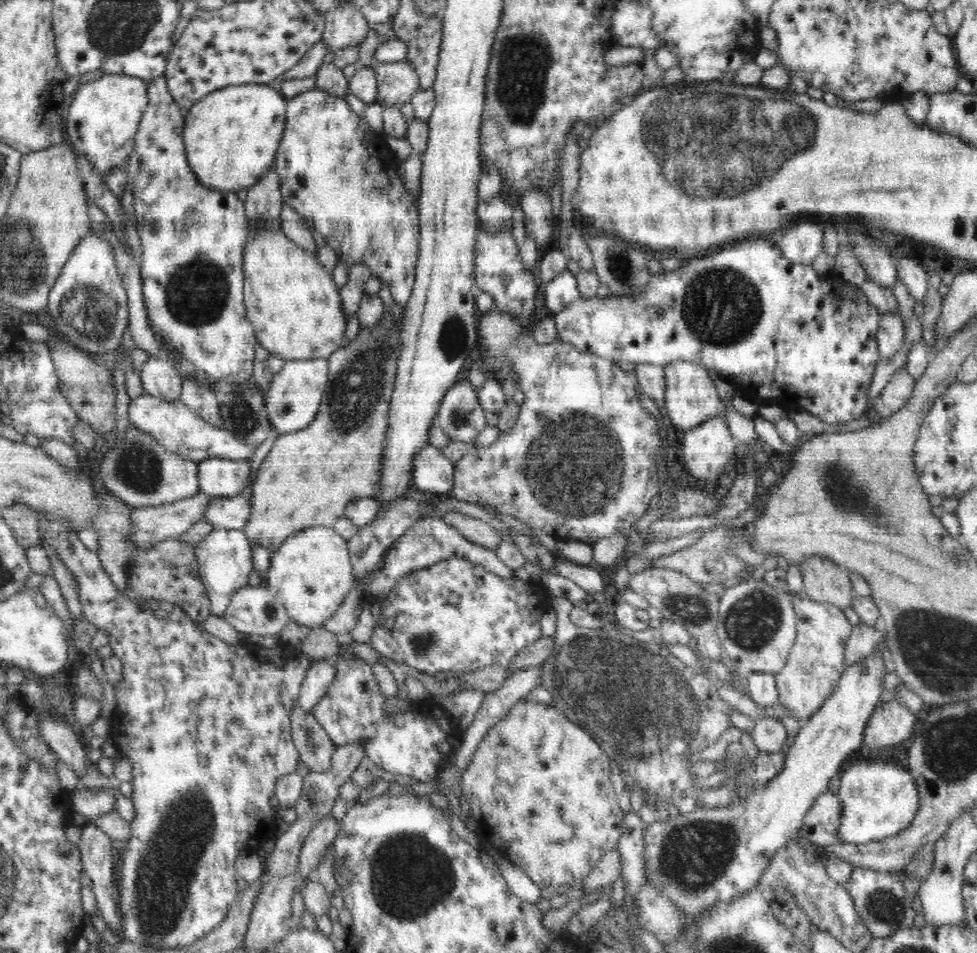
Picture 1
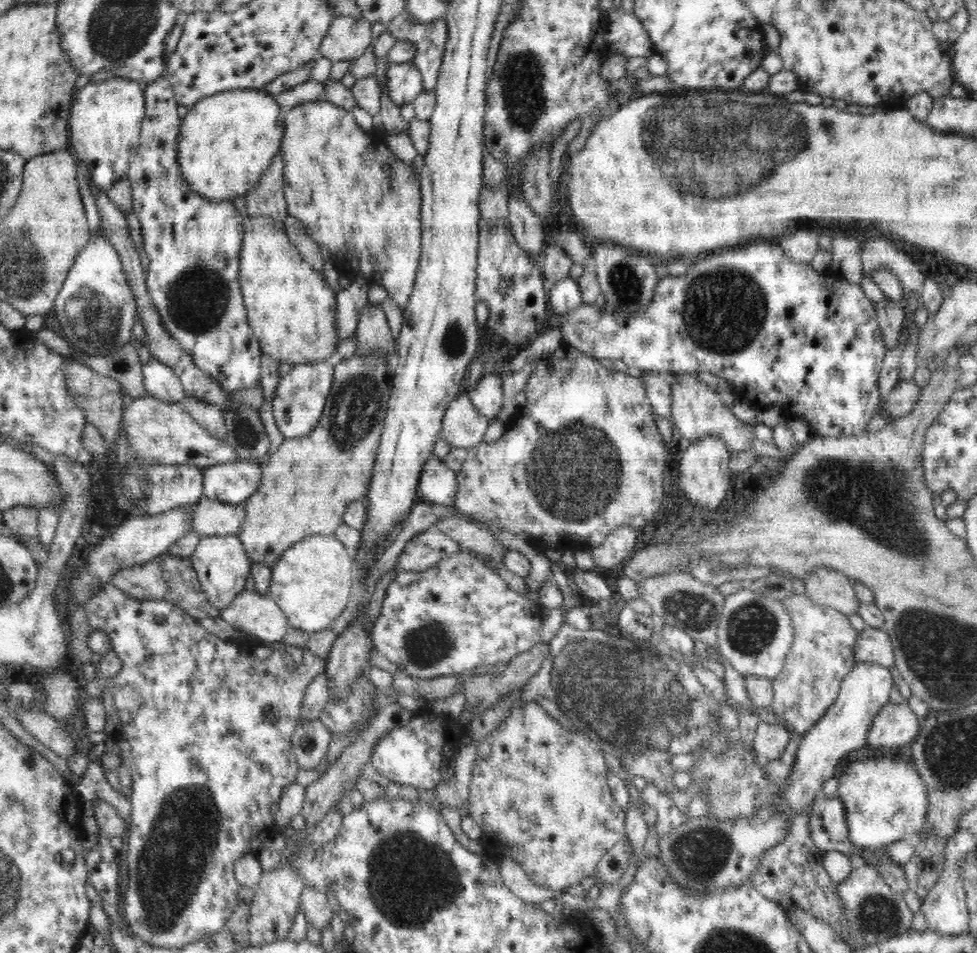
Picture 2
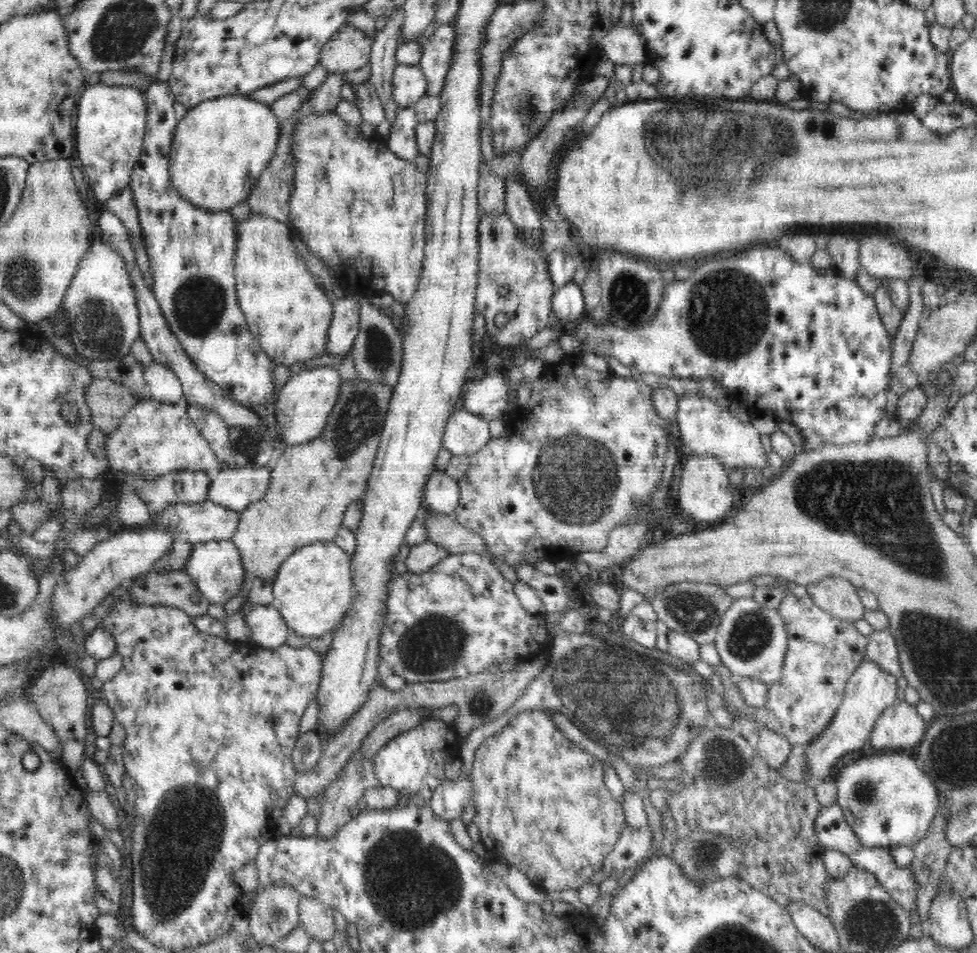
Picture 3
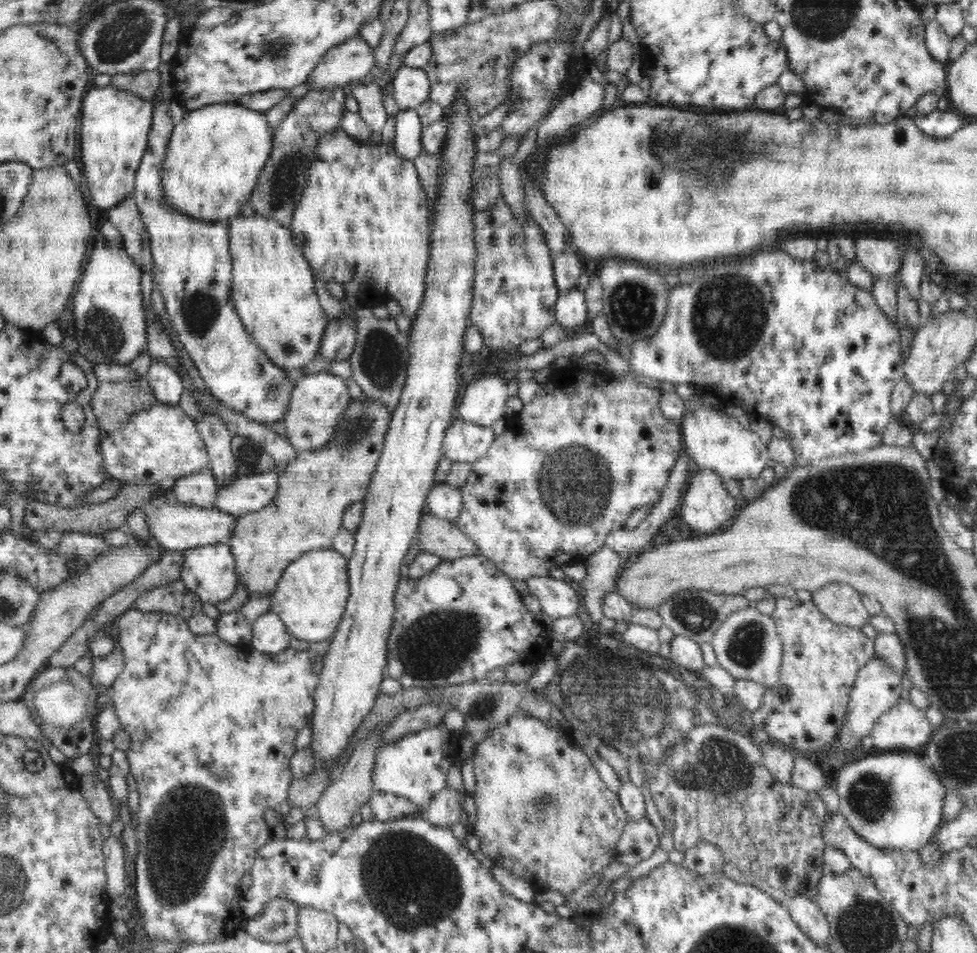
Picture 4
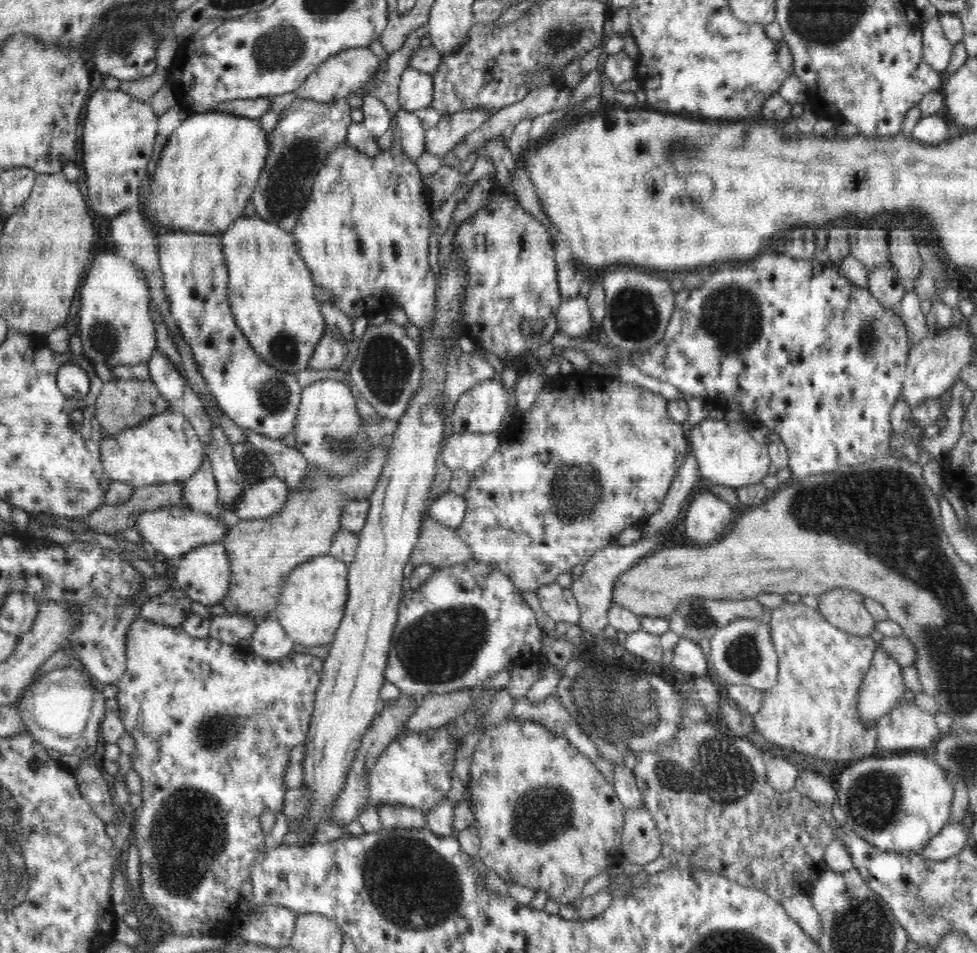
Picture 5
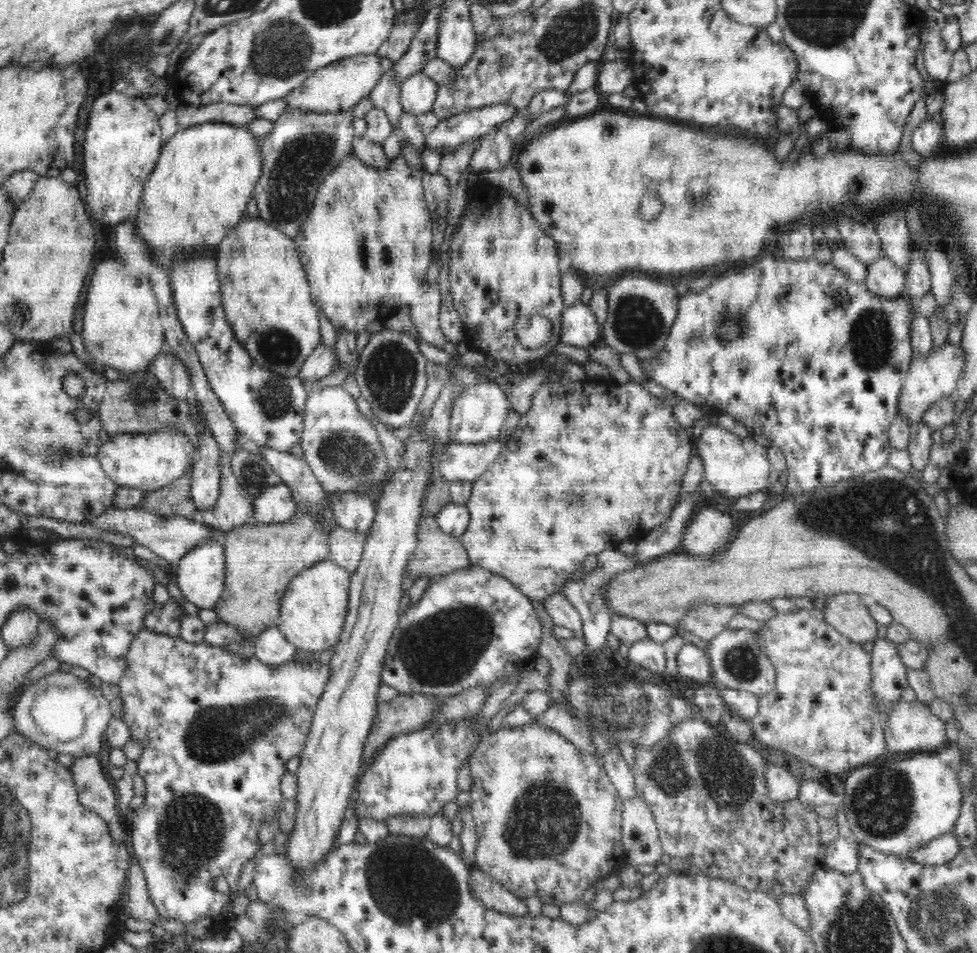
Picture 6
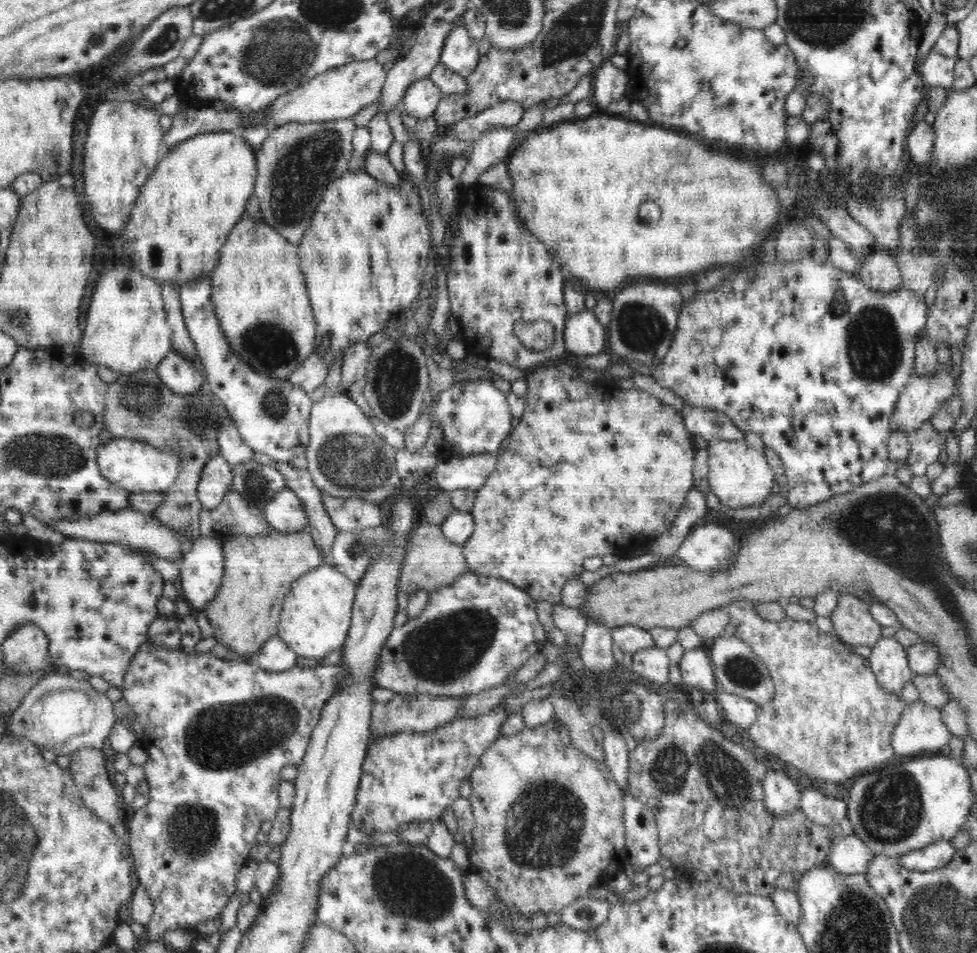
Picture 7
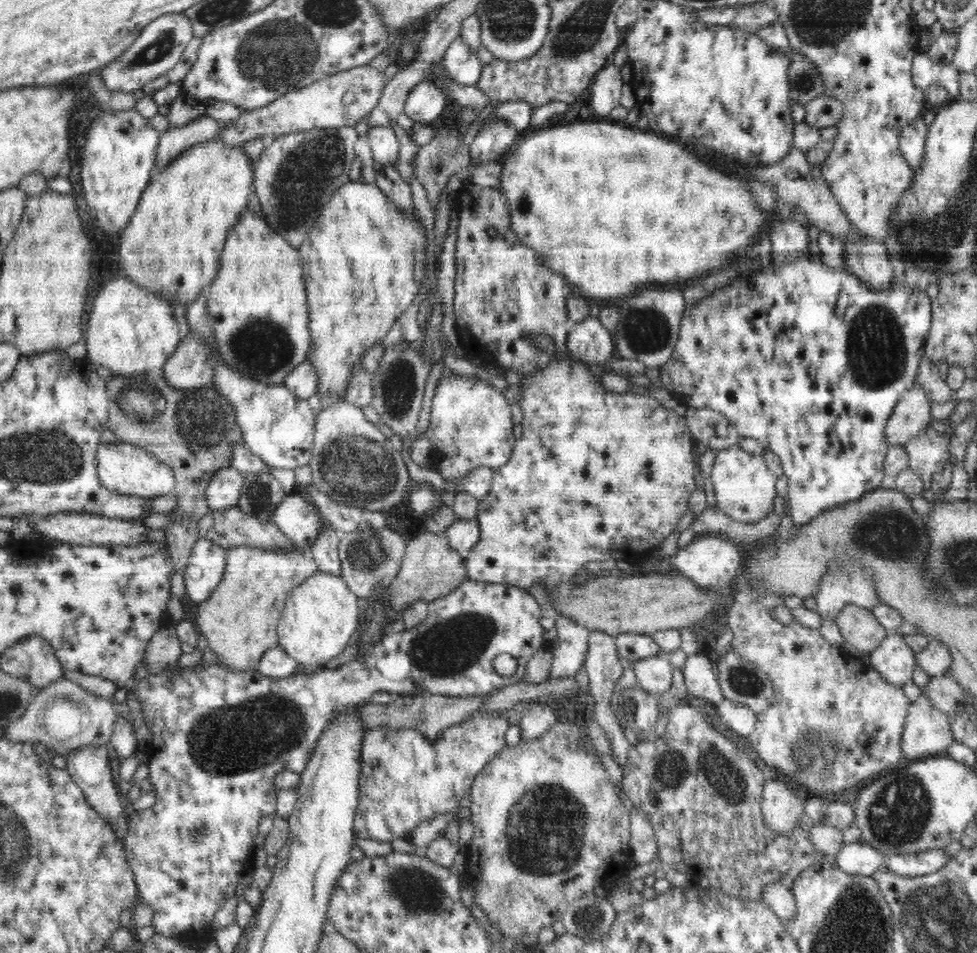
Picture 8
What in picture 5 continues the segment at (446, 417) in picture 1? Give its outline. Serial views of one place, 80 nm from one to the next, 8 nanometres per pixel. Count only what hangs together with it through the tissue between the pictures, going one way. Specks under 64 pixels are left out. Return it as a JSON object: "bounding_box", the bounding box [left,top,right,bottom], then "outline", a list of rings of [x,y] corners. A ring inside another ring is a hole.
{"bounding_box":[441,432,500,476],"outline":[[[449,432],[441,445],[441,458],[450,471],[462,469],[472,476],[499,448],[500,433]]]}

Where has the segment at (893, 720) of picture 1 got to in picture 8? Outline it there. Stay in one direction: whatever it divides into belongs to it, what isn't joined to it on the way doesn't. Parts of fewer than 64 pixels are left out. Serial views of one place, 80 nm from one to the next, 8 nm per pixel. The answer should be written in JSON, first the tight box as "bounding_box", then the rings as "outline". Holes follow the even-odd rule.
{"bounding_box":[900,693,954,761],"outline":[[[922,693],[920,700],[912,704],[912,714],[916,714],[916,720],[908,720],[902,732],[902,740],[900,740],[900,748],[906,761],[930,758],[942,751],[946,751],[954,740],[952,735],[952,727],[950,727],[949,714],[942,712],[936,708],[928,697]]]}

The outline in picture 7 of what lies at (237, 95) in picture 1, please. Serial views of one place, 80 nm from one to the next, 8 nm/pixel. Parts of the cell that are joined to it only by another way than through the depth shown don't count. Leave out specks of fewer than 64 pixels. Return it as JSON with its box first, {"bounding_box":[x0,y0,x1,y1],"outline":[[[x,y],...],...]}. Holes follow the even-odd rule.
{"bounding_box":[123,132,258,289],"outline":[[[206,132],[200,136],[192,136],[190,140],[182,142],[176,148],[170,148],[166,155],[160,160],[156,166],[156,170],[151,175],[151,178],[141,188],[138,200],[128,224],[126,224],[123,232],[124,239],[124,255],[129,256],[129,266],[135,267],[148,279],[154,279],[158,284],[163,282],[172,283],[176,285],[176,289],[190,281],[193,281],[200,275],[208,275],[215,269],[220,258],[220,252],[226,243],[228,235],[230,234],[234,225],[246,214],[246,204],[250,194],[255,190],[258,164],[256,163],[255,151],[246,143],[246,140],[238,136],[236,132]]]}

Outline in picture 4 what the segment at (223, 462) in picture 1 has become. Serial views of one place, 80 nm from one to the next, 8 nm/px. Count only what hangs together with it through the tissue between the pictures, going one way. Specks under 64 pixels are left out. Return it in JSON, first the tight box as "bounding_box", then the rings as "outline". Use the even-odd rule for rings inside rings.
{"bounding_box":[215,472,278,517],"outline":[[[278,472],[239,473],[229,483],[221,484],[215,506],[239,517],[270,504],[277,495]]]}

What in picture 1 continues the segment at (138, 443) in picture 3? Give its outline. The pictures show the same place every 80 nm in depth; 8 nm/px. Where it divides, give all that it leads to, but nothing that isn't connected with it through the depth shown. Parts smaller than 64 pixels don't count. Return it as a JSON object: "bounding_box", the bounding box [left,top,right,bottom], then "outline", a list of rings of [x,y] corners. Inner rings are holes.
{"bounding_box":[128,393,257,462],"outline":[[[144,393],[131,400],[128,414],[130,424],[158,439],[166,451],[176,453],[184,459],[198,462],[216,457],[218,459],[249,461],[257,451],[252,445],[248,445],[247,441],[232,435],[232,432],[227,428],[216,427],[216,425],[208,423],[179,400],[162,401]]]}

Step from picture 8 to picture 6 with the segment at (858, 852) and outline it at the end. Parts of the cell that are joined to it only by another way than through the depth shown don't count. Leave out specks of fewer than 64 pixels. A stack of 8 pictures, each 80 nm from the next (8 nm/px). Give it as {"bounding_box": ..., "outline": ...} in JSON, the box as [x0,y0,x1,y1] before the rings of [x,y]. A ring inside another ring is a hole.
{"bounding_box":[825,836,859,874],"outline":[[[854,836],[849,838],[838,837],[827,848],[825,867],[833,868],[838,872],[850,874],[858,870],[857,846],[859,843]]]}

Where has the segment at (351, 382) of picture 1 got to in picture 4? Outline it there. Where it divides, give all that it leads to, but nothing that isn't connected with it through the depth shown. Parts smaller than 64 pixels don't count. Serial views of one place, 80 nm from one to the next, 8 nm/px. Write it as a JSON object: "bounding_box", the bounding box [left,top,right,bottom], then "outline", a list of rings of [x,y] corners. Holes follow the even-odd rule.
{"bounding_box":[228,394,391,600],"outline":[[[366,394],[363,401],[350,399],[335,426],[333,439],[324,448],[299,451],[297,457],[279,472],[274,500],[254,513],[249,512],[238,517],[228,546],[236,561],[234,569],[238,582],[245,585],[249,594],[248,600],[252,594],[272,597],[284,569],[296,560],[296,557],[316,549],[332,549],[334,536],[343,528],[344,512],[352,503],[362,501],[367,495],[372,473],[380,460],[391,416],[391,410],[384,403],[370,399]]]}

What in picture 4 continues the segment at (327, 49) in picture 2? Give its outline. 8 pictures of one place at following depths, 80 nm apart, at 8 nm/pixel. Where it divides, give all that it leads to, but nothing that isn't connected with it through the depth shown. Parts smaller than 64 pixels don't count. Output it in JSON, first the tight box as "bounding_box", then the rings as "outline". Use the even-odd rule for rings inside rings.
{"bounding_box":[307,37,374,91],"outline":[[[352,37],[329,48],[307,81],[316,91],[369,80],[374,66],[374,51],[362,37]]]}

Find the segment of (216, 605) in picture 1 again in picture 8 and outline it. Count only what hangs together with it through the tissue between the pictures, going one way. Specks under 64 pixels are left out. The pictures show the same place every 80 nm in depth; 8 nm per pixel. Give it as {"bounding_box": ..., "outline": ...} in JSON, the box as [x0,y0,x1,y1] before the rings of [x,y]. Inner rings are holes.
{"bounding_box":[183,538,226,605],"outline":[[[199,538],[183,572],[188,599],[197,605],[207,602],[221,584],[225,568],[226,549]]]}

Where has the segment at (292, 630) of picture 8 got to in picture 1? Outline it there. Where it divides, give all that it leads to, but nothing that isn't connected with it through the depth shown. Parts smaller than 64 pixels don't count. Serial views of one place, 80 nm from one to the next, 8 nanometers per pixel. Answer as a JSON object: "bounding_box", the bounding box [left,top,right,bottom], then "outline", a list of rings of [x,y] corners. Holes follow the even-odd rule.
{"bounding_box":[263,526,355,629],"outline":[[[315,526],[295,532],[271,554],[263,582],[286,608],[291,620],[310,629],[322,627],[355,586],[347,540],[333,527]]]}

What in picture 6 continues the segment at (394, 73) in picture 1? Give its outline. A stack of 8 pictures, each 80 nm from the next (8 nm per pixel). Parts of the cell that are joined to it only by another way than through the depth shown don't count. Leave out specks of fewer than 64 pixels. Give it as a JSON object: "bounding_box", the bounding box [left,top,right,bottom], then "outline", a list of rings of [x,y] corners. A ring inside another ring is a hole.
{"bounding_box":[399,72,437,116],"outline":[[[420,72],[408,75],[399,85],[404,113],[418,116],[432,111],[437,97],[436,81]]]}

